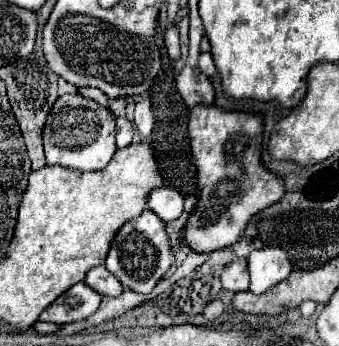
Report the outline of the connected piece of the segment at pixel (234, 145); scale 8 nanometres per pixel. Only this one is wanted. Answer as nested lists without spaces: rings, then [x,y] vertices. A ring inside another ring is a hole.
[[[198,104],[188,122],[192,158],[198,168],[200,198],[188,218],[184,242],[196,252],[214,252],[232,246],[246,230],[246,224],[260,210],[276,204],[286,184],[262,164],[262,118],[250,110],[222,110]]]

